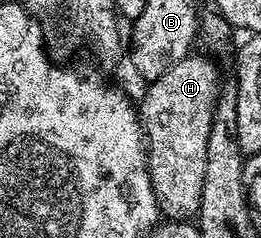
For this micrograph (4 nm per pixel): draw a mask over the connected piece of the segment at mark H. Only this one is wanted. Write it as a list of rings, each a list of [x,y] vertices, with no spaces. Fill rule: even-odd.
[[[189,54],[166,70],[160,78],[149,81],[146,97],[140,100],[140,119],[146,138],[146,161],[150,171],[152,190],[158,199],[163,217],[171,221],[189,221],[199,215],[203,204],[205,159],[208,153],[208,134],[214,121],[214,107],[220,95],[218,68],[206,56]]]

